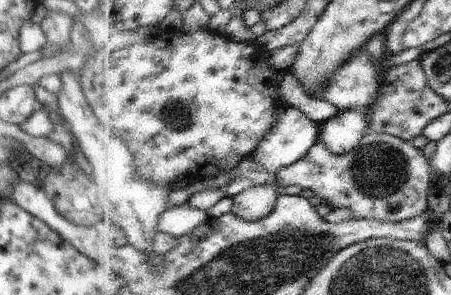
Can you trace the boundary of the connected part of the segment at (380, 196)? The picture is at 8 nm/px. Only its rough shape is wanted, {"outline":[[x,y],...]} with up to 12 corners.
{"outline":[[370,133],[339,156],[319,142],[277,172],[355,219],[429,211],[434,167]]}

